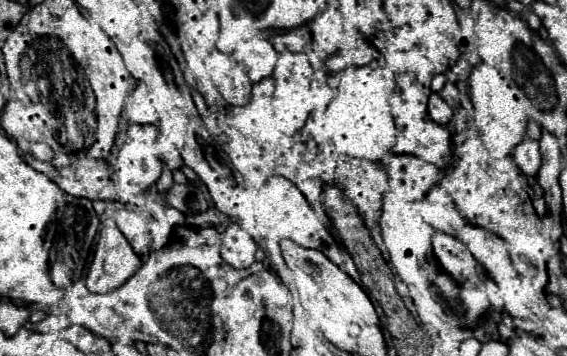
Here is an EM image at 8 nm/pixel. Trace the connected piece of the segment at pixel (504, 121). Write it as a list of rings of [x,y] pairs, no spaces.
[[[486,63],[472,67],[470,77],[468,77],[468,87],[470,87],[470,97],[472,97],[472,103],[476,109],[474,123],[480,131],[486,151],[490,151],[490,155],[494,155],[494,157],[510,155],[512,147],[518,143],[518,139],[522,137],[522,133],[526,129],[528,115],[526,115],[524,105],[520,103],[520,99],[512,91],[512,87],[504,81],[504,77]]]

